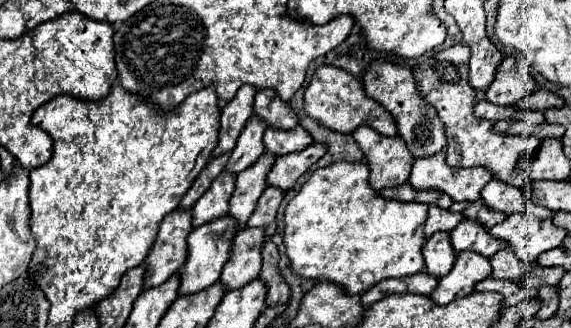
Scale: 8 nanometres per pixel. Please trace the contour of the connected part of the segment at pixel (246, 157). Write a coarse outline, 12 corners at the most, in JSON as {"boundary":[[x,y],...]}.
{"boundary":[[250,117],[224,171],[238,175],[264,153],[264,125]]}

